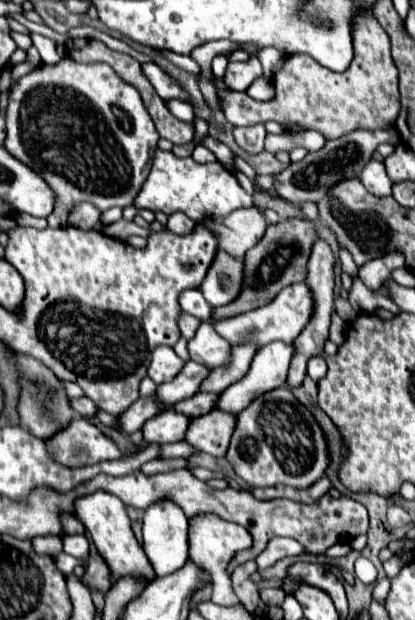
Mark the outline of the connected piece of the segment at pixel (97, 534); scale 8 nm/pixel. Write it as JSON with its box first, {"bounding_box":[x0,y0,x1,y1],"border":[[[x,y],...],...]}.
{"bounding_box":[76,491,156,585],"border":[[[96,491],[92,495],[86,495],[86,497],[80,497],[76,503],[76,517],[84,523],[84,527],[90,531],[90,537],[98,549],[98,553],[104,557],[108,569],[110,569],[110,583],[114,585],[116,581],[120,581],[122,577],[136,577],[136,579],[142,579],[146,583],[154,581],[156,575],[154,571],[150,569],[150,563],[144,555],[144,549],[140,547],[140,543],[136,541],[134,533],[132,533],[132,527],[130,527],[130,519],[126,515],[126,505],[110,495],[110,493],[104,493],[104,491]]]}

